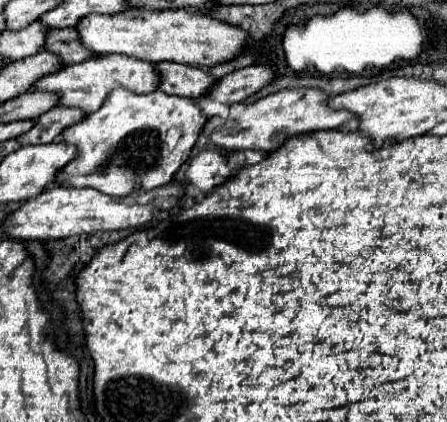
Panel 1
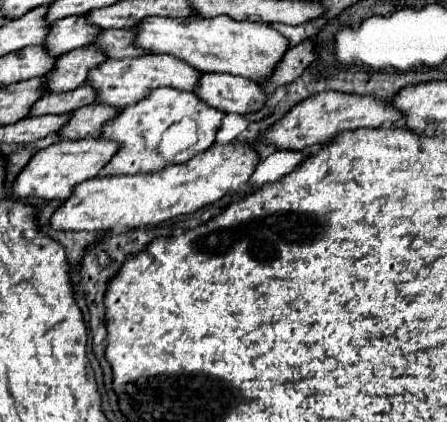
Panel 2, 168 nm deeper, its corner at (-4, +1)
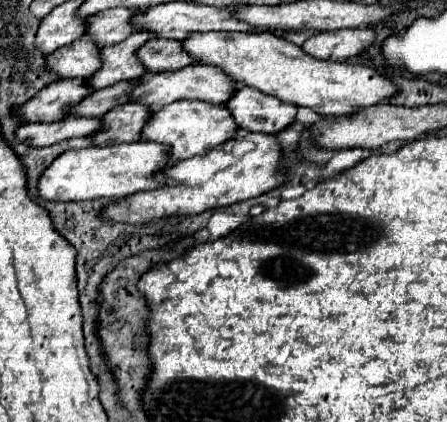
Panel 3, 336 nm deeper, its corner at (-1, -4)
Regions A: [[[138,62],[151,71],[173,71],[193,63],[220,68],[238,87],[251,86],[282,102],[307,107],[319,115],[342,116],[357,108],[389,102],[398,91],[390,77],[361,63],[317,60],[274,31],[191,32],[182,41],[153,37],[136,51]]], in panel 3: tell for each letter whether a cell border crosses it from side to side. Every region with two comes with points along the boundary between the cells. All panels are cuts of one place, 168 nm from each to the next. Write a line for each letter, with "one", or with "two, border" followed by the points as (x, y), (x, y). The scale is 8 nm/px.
A: two, border (182, 41), (182, 49), (195, 62)

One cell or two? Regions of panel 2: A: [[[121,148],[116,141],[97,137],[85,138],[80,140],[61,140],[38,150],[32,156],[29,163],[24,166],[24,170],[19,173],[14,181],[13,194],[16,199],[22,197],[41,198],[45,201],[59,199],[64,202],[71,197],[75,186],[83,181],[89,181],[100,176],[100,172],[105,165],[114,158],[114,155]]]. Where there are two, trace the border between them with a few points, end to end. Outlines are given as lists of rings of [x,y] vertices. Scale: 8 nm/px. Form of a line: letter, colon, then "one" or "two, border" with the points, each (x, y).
A: one

